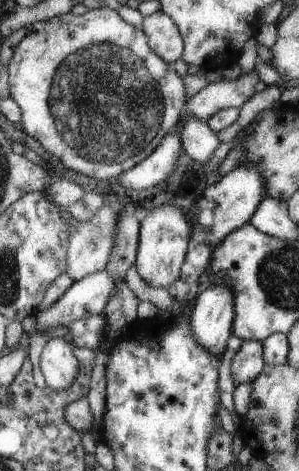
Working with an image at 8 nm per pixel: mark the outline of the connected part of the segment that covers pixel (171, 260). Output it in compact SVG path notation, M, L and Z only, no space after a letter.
M167 204L151 209L139 222L138 244L133 265L143 282L147 282L153 288L161 286L167 289L171 282L179 278L181 262L185 262L186 253L191 246L189 230L179 208L167 206Z

